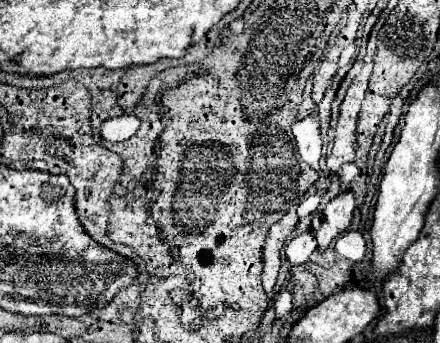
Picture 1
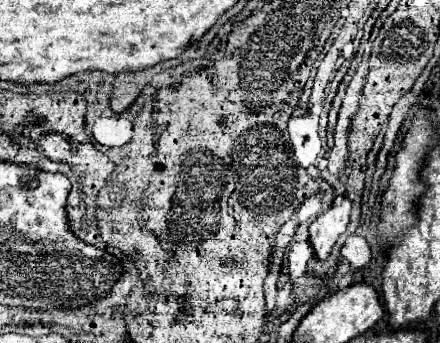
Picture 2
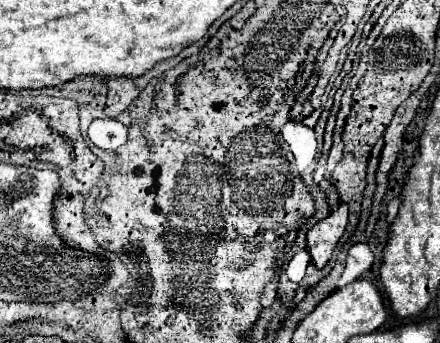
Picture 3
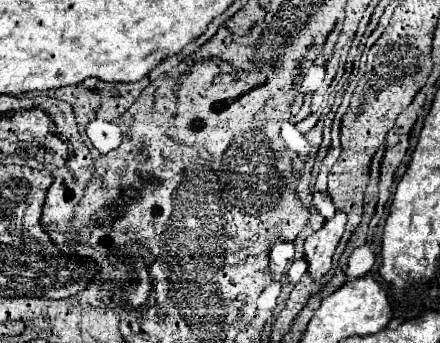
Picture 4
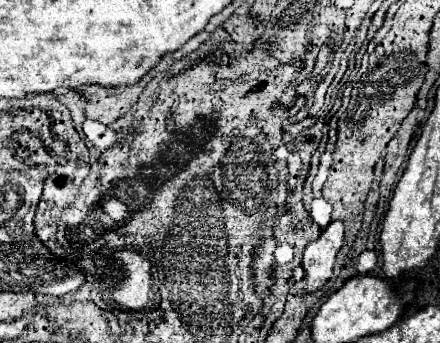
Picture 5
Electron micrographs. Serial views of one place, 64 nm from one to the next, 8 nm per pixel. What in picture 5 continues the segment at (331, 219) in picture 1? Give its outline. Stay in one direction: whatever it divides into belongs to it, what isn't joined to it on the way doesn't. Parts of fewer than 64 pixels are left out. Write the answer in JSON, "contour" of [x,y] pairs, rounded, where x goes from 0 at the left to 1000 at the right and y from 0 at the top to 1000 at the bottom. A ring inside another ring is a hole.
{"contour":[[[750,647],[745,665],[727,682],[727,694],[695,717],[686,746],[686,781],[695,799],[691,857],[714,857],[750,816],[764,741],[777,723],[777,700],[782,700],[782,653]]]}

